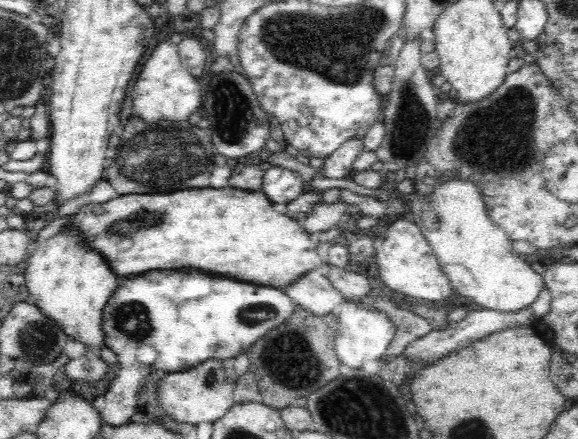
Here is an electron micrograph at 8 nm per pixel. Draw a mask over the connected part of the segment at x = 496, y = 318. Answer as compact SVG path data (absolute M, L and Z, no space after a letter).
M530 306L511 313L472 307L472 313L470 313L470 315L467 314L466 317L458 323L453 324L450 329L444 331L431 329L424 337L409 343L403 351L403 354L410 360L418 359L418 361L432 363L432 360L436 359L436 357L444 357L448 355L448 353L452 353L452 351L456 351L456 349L462 349L462 347L474 343L474 341L478 341L491 333L513 328L514 326L531 325L534 319L536 319L536 315L530 310Z

